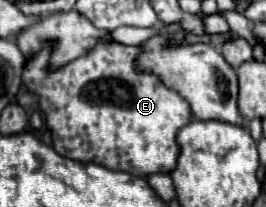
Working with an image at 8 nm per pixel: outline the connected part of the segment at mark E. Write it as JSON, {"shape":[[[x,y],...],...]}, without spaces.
{"shape":[[[46,41],[44,47],[26,61],[22,69],[22,83],[28,91],[40,97],[40,111],[46,117],[46,127],[52,133],[56,153],[80,163],[96,163],[108,169],[126,171],[136,177],[174,171],[180,157],[178,131],[192,121],[192,111],[188,101],[184,101],[184,97],[180,97],[176,91],[168,89],[160,77],[136,67],[142,47],[100,41],[94,45],[94,49],[58,69],[50,67],[52,47],[54,45]]]}

